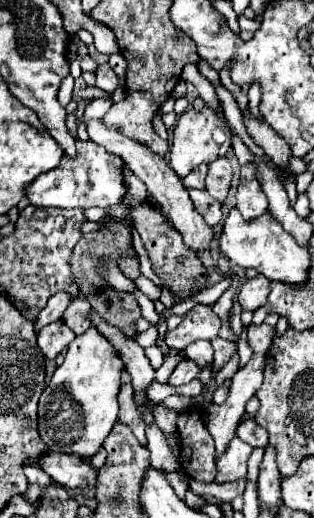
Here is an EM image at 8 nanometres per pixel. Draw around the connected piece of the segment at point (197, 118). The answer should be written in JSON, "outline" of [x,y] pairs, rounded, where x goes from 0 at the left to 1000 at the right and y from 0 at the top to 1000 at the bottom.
{"outline":[[[650,207],[643,214],[599,210],[586,222],[567,226],[561,245],[554,245],[548,257],[554,261],[548,261],[548,280],[541,280],[535,307],[541,307],[541,322],[561,330],[561,338],[573,346],[586,346],[637,315],[669,319],[682,307],[713,303],[720,292],[732,288],[732,268],[739,268],[732,253],[726,253],[726,241],[669,207]]]}

